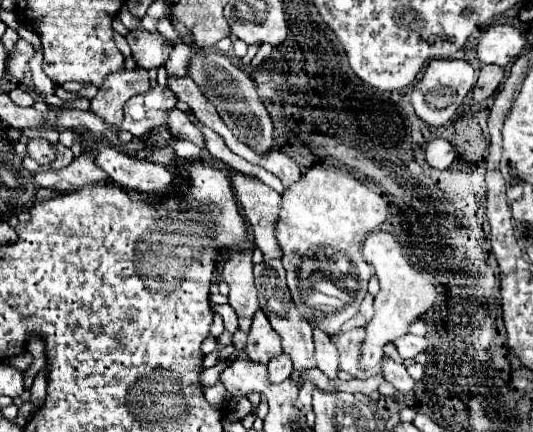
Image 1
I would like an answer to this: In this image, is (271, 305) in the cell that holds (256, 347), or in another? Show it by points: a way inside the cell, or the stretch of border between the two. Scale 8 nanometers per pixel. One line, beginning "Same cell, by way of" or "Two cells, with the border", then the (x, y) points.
Two cells, with the border (260, 309), (267, 315), (273, 330), (281, 337), (282, 353)

